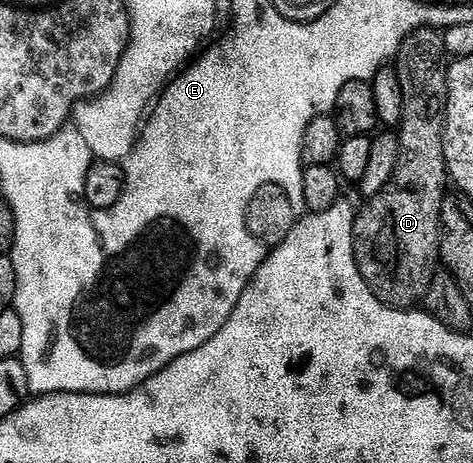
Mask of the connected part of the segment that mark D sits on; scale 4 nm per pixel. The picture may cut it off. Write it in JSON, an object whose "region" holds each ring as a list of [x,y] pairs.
{"region":[[[421,27],[419,31],[413,31],[409,37],[400,45],[396,56],[396,70],[398,80],[400,81],[400,89],[402,90],[402,126],[397,132],[398,146],[402,148],[400,157],[398,158],[398,168],[394,174],[394,183],[378,196],[377,199],[369,200],[365,205],[366,208],[361,208],[360,214],[354,221],[354,256],[358,262],[358,268],[362,276],[366,278],[366,284],[374,291],[374,296],[381,299],[382,302],[389,307],[399,309],[410,309],[415,305],[421,304],[426,298],[428,289],[432,285],[434,276],[440,271],[440,248],[442,246],[442,202],[448,198],[448,172],[446,170],[446,158],[444,157],[444,133],[446,132],[446,110],[448,109],[448,77],[446,74],[450,72],[450,63],[448,62],[448,52],[446,49],[446,41],[441,30],[433,27]]]}

